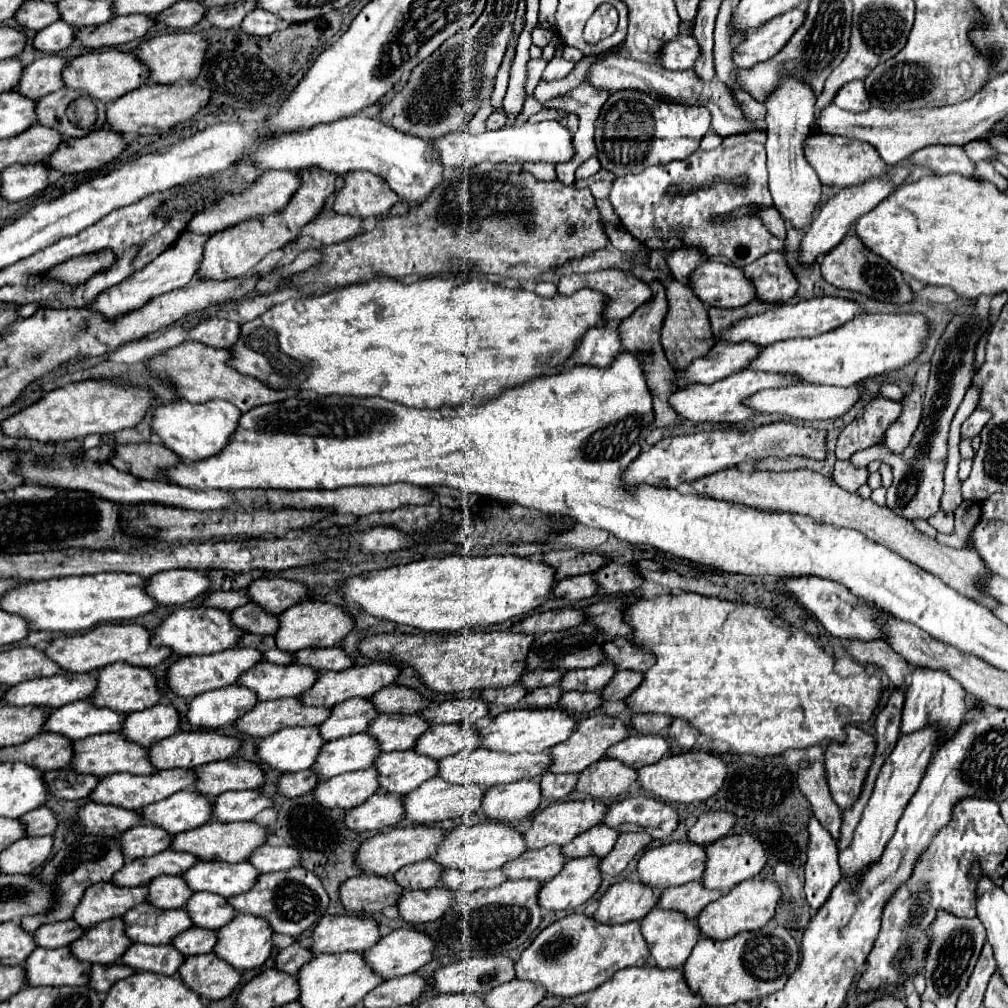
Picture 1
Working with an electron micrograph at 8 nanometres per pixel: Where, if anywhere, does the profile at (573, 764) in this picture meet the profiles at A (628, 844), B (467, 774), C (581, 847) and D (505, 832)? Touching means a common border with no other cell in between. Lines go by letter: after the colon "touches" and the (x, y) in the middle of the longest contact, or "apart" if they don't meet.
A: apart
B: touches (553, 759)
C: apart
D: apart

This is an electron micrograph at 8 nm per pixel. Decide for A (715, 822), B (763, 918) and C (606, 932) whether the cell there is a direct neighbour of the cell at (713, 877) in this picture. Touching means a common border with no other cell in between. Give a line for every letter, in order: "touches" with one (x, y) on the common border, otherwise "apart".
A: touches (719, 838)
B: touches (742, 881)
C: apart

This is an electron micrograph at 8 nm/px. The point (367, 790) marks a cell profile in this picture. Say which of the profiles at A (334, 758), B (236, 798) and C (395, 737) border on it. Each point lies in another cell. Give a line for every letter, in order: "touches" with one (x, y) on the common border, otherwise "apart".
A: touches (347, 772)
B: apart
C: apart

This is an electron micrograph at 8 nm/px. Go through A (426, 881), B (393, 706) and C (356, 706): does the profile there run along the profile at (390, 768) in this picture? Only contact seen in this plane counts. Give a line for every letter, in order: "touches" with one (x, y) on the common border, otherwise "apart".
A: apart
B: apart
C: apart

